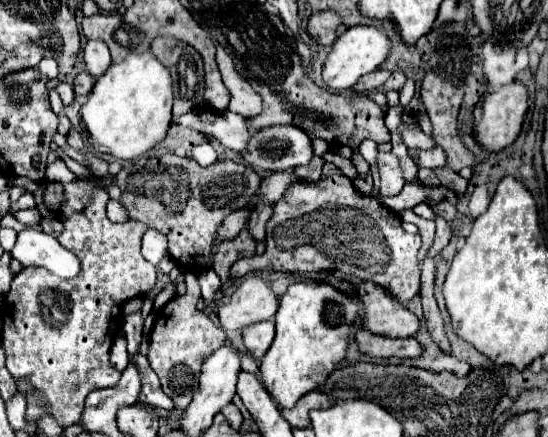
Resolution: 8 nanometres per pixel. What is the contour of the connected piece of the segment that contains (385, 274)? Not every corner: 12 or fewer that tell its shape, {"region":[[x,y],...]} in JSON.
{"region":[[334,164],[274,204],[266,252],[230,268],[342,270],[398,302],[420,234]]}

